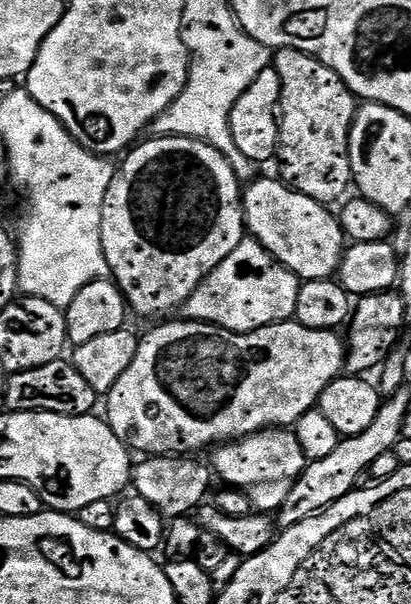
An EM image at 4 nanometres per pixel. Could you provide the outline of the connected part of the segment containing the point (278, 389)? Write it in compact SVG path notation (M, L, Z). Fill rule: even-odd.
M169 319L164 323L157 323L153 330L150 331L146 337L142 336L137 342L137 350L135 351L135 360L132 361L131 367L127 367L127 371L123 371L123 375L119 375L119 383L115 383L115 387L111 387L111 391L107 394L107 401L109 401L109 414L107 420L111 431L115 431L115 435L119 435L119 439L124 445L128 445L134 454L152 455L155 457L172 457L174 455L197 455L200 449L205 449L208 445L210 447L220 446L222 443L241 441L245 437L251 436L253 433L258 433L265 429L276 429L278 427L293 427L296 426L297 421L303 415L307 415L320 402L323 391L333 382L337 377L342 376L343 370L346 368L346 342L343 340L340 332L332 329L304 329L303 326L295 319L291 321L280 321L274 325L268 325L262 329L256 329L250 333L232 333L226 329L220 329L217 325L209 325L205 321L191 321L188 319L180 319L181 321L173 321L177 319Z

